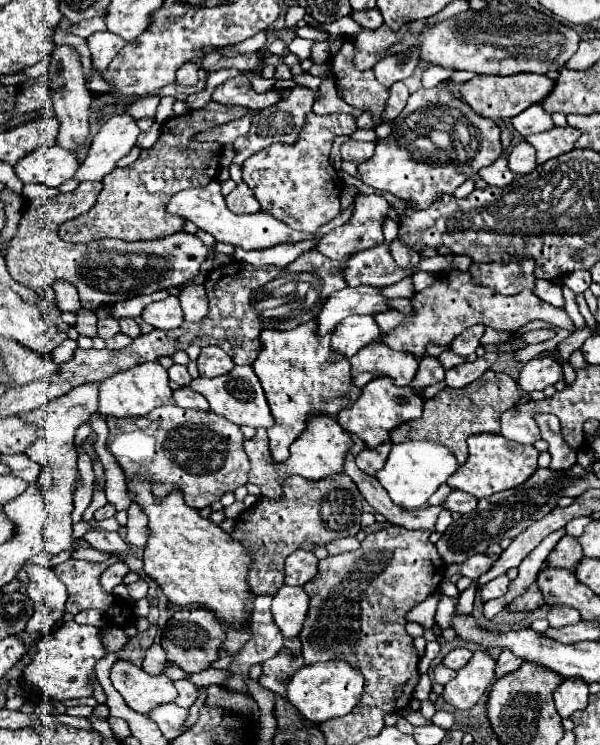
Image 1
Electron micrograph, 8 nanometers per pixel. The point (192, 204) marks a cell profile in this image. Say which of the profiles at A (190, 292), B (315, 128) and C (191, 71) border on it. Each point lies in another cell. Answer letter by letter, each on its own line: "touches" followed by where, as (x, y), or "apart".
A: apart
B: touches (286, 223)
C: apart

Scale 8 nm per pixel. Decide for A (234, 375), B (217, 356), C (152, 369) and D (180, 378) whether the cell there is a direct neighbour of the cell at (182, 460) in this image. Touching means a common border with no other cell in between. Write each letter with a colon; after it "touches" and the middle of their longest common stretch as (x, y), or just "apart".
A: touches (225, 418)
B: apart
C: touches (139, 416)
D: apart

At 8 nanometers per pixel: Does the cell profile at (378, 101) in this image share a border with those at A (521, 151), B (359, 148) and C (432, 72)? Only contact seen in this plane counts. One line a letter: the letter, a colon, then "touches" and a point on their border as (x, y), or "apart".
A: apart
B: apart
C: apart

